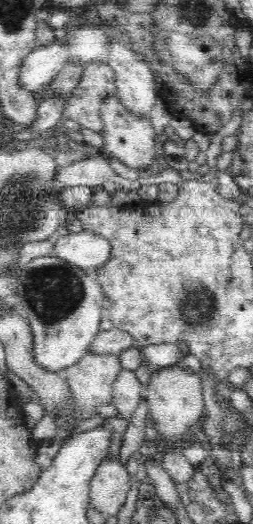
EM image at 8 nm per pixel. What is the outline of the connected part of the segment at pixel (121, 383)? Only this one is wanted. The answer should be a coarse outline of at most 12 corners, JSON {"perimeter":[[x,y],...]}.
{"perimeter":[[121,369],[112,384],[111,404],[131,419],[144,389],[134,371]]}

